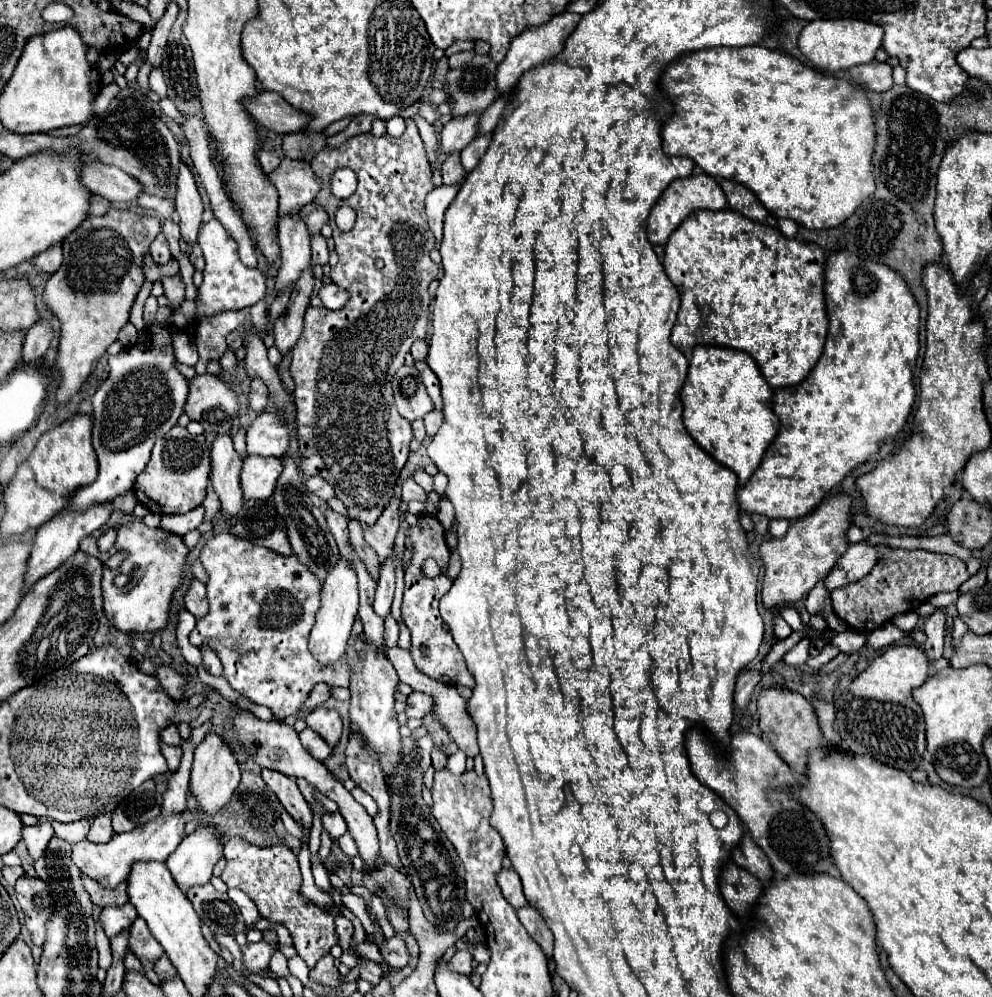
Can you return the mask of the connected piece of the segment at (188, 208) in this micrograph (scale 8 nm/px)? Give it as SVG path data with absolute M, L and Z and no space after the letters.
M182 165L178 177L176 211L180 213L182 243L186 247L194 247L198 243L198 229L202 225L202 199L196 189L194 175L188 171L186 165Z

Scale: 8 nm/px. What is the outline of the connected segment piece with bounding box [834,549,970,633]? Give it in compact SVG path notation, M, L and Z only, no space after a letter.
M894 549L884 559L880 559L866 577L834 591L834 611L852 629L862 629L864 633L874 631L892 617L918 609L936 593L958 591L958 587L970 579L970 573L960 571L960 561L952 559L954 557L942 559L928 555L928 551Z

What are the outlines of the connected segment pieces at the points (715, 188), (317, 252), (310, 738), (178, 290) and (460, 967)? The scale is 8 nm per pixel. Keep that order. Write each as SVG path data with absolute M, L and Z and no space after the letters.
M706 173L702 175L690 175L684 179L676 179L672 181L666 191L660 195L660 199L656 201L656 205L652 207L650 215L648 215L648 223L646 223L646 235L648 241L654 245L664 245L670 237L670 233L682 223L682 219L686 215L690 215L696 209L710 209L710 211L720 211L726 207L726 195L722 191L722 187L718 185L718 181Z
M322 235L312 237L312 265L320 263L326 265L328 263L328 249L326 249L326 239Z
M306 727L306 729L300 733L300 741L302 741L304 749L306 749L314 759L318 759L318 761L324 761L324 759L332 753L332 747L328 747L326 741L324 741L318 733L314 733L310 727Z
M176 275L176 277L164 277L162 279L164 283L164 297L168 299L168 307L172 309L172 313L176 313L184 301L184 283L182 283L182 277Z
M462 949L462 951L456 951L456 955L450 959L450 967L452 971L458 971L462 975L470 975L472 973L472 953L470 949Z

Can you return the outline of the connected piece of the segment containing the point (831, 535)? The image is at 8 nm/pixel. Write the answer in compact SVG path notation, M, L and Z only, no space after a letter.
M836 495L822 503L818 509L808 513L790 525L788 533L782 539L770 539L760 545L760 559L764 563L764 585L762 585L762 603L770 611L780 607L794 605L810 593L810 589L822 581L836 561L846 553L846 529L848 529L848 511L852 499L846 495Z

